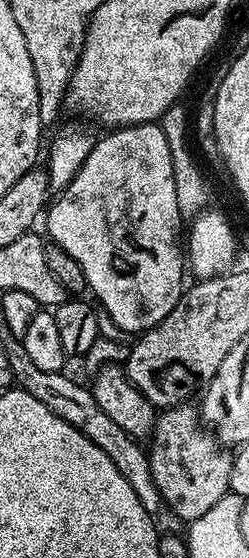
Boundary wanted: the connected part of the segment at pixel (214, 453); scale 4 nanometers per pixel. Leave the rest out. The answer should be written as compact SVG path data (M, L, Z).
M192 403L166 408L158 415L147 444L151 478L155 480L163 502L167 502L181 521L201 518L230 491L233 456L225 452L228 451L217 443L217 437L203 427L198 409Z

